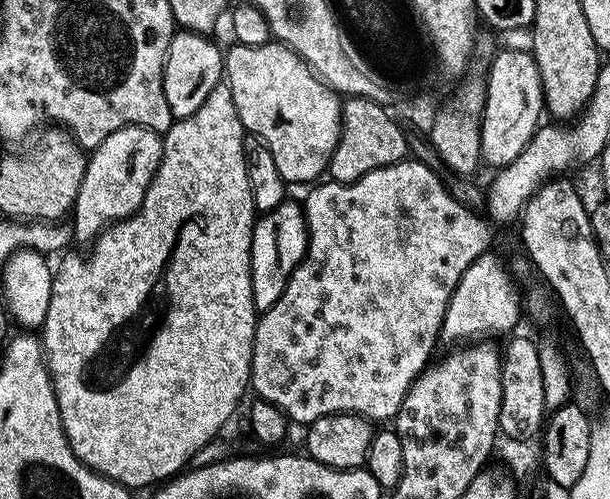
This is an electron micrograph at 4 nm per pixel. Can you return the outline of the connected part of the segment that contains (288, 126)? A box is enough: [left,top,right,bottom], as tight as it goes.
[223,41,342,185]

